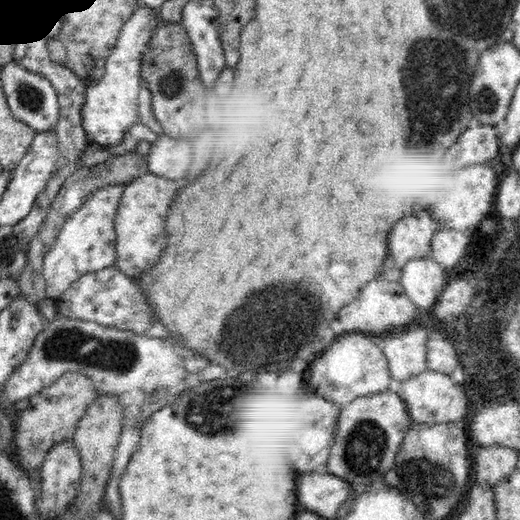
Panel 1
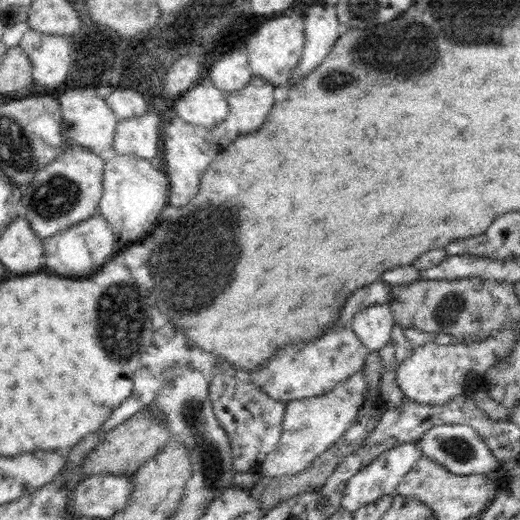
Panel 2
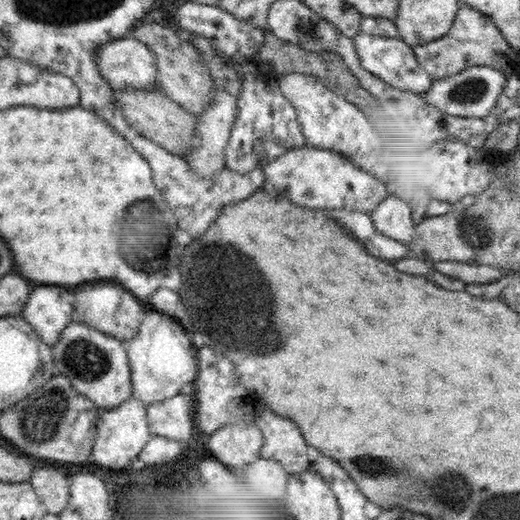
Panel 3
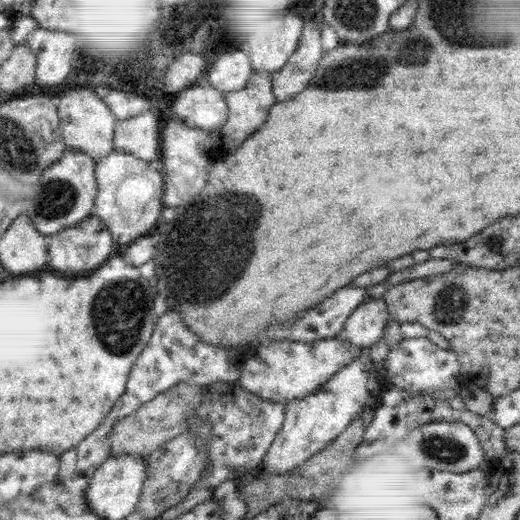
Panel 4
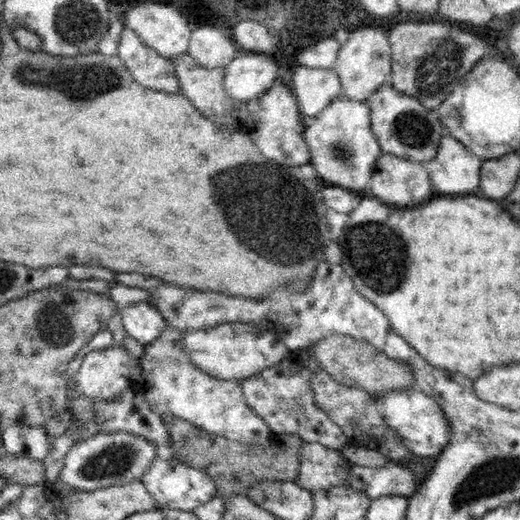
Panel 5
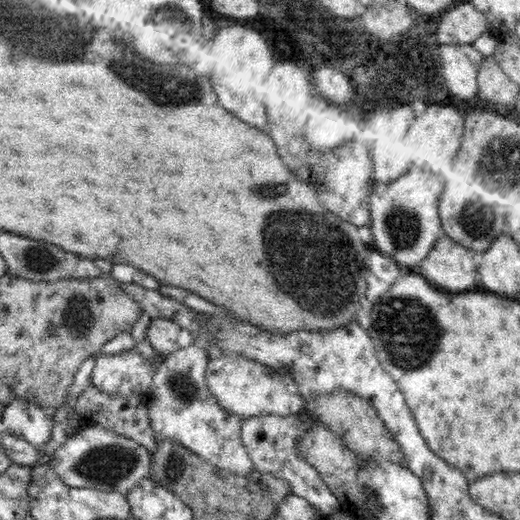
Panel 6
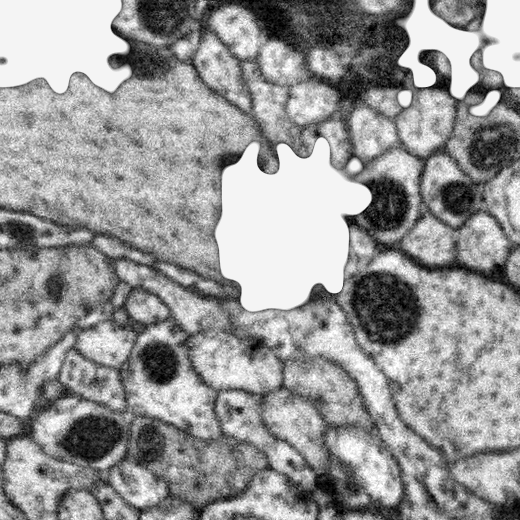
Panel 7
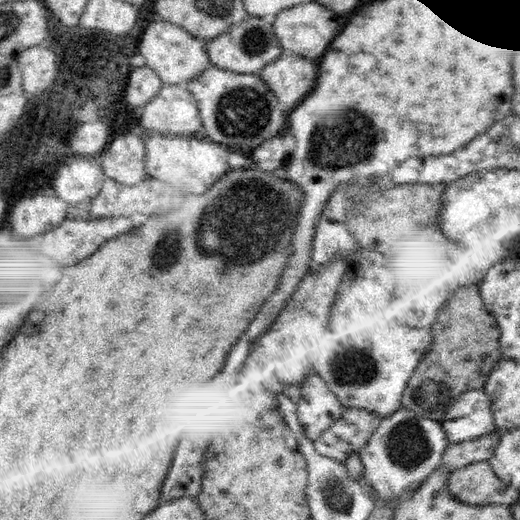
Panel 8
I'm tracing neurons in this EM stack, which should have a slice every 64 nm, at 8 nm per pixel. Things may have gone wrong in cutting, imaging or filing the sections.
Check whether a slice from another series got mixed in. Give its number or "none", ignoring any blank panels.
none

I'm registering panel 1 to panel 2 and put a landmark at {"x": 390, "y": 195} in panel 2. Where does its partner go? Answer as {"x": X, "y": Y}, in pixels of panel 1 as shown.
{"x": 296, "y": 118}

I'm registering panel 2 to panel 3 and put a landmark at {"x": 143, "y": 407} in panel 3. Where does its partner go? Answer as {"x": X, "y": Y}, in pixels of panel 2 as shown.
{"x": 111, "y": 148}

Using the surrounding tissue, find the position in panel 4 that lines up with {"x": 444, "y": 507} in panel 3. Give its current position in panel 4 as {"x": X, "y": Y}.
{"x": 407, "y": 34}

